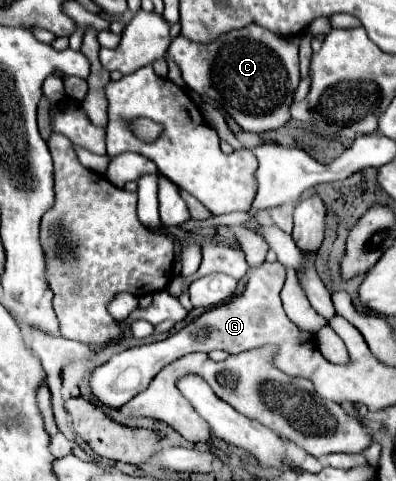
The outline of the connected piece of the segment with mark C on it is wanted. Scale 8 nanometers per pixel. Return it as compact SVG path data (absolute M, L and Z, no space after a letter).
M247 25L243 29L223 33L217 41L207 45L193 43L183 39L183 35L177 35L169 45L167 55L179 65L181 77L189 89L197 91L201 97L223 103L223 109L243 131L263 133L279 129L291 119L289 107L299 85L299 41L299 35L279 35L259 25Z

